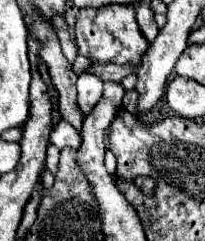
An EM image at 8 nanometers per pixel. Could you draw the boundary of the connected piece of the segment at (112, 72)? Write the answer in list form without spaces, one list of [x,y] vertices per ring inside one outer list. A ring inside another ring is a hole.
[[[92,63],[86,67],[86,73],[94,73],[102,81],[122,81],[126,75],[136,73],[136,69],[130,69],[126,65],[118,69],[118,65],[114,63]]]

